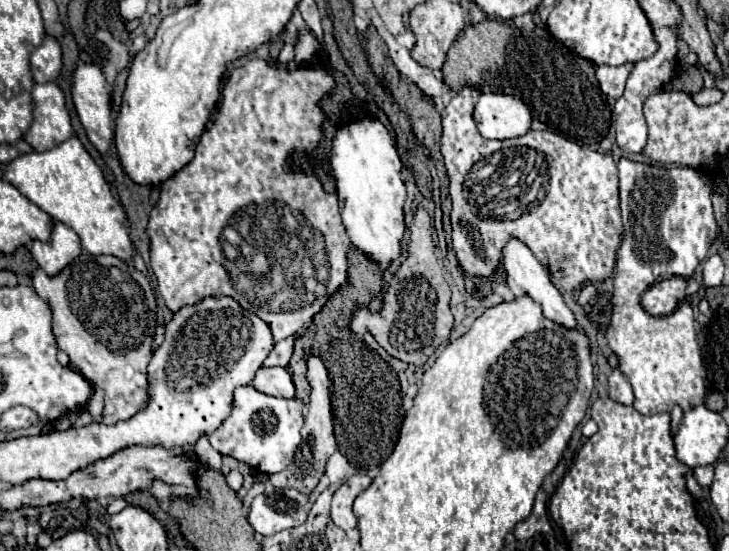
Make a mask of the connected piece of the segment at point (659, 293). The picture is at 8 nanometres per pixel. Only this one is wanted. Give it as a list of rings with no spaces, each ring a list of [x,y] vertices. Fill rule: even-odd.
[[[664,279],[654,283],[648,291],[642,295],[642,307],[650,315],[670,315],[684,299],[684,291],[688,287],[686,279]]]

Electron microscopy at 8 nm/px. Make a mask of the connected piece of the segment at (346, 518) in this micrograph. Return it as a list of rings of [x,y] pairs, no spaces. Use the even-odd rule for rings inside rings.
[[[352,475],[348,477],[334,493],[332,497],[332,509],[330,509],[330,517],[334,521],[336,527],[348,531],[356,527],[356,517],[352,513],[352,503],[356,499],[356,495],[366,489],[372,483],[372,479],[368,475]]]

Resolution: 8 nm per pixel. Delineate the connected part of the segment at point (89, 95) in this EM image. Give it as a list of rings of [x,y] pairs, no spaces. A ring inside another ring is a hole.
[[[78,65],[72,87],[74,107],[94,147],[106,155],[114,141],[112,129],[112,99],[104,73],[96,65]]]

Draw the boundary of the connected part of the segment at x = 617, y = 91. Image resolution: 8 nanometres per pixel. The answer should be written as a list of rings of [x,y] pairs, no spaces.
[[[626,63],[612,67],[612,65],[598,65],[596,79],[600,83],[600,89],[604,95],[610,95],[618,99],[623,95],[627,78],[635,63]]]

